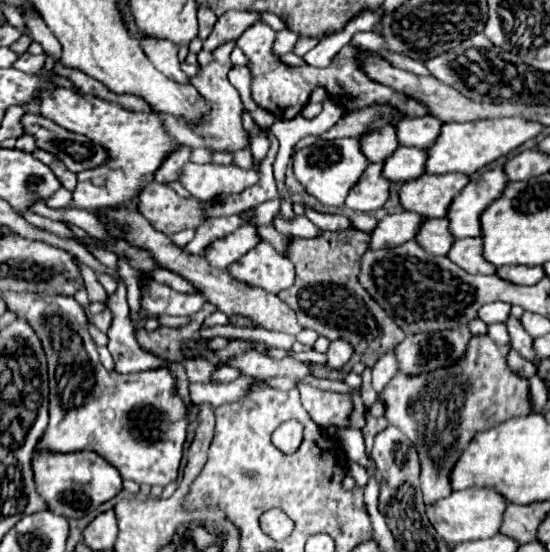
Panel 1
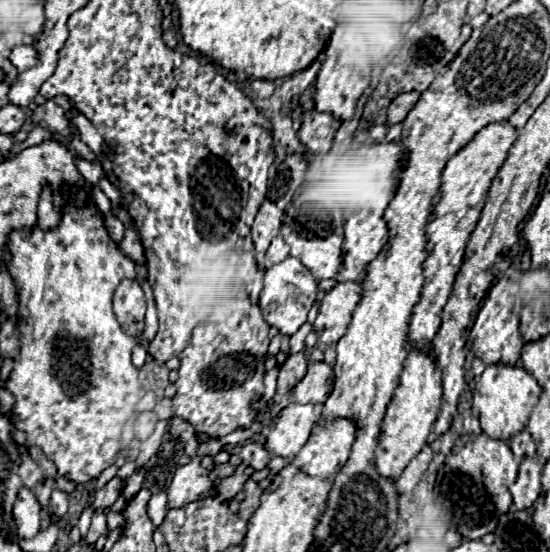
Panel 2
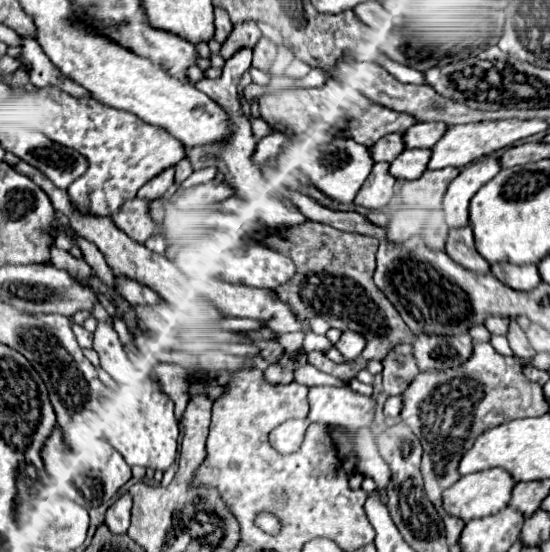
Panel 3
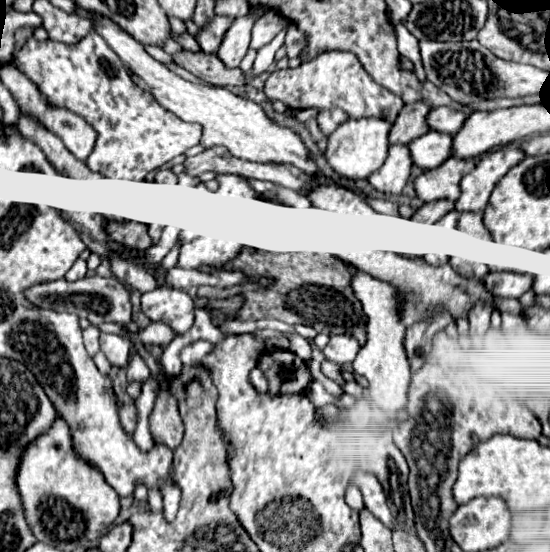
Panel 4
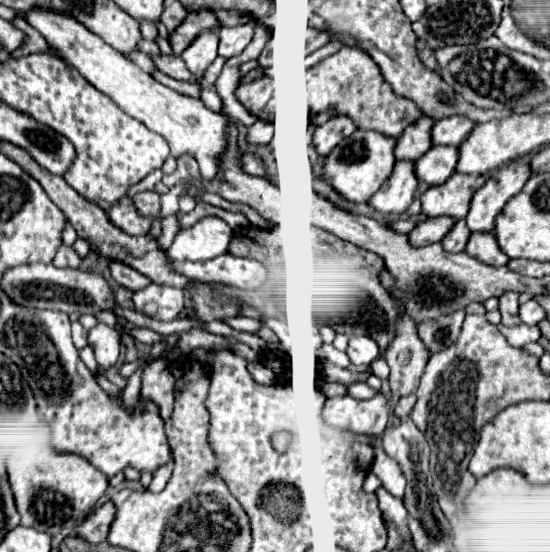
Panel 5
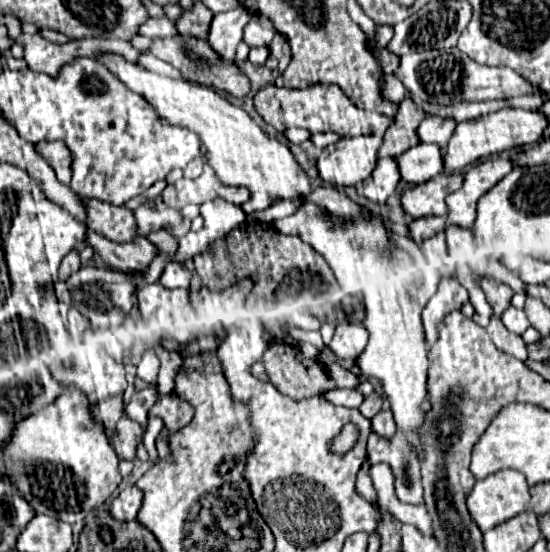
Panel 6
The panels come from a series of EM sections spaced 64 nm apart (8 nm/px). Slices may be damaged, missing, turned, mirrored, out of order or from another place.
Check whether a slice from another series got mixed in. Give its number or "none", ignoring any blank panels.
2

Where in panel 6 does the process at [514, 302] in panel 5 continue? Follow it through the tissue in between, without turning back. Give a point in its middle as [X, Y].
[500, 297]

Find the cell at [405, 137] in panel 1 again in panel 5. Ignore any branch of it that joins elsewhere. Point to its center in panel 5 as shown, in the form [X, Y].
[454, 132]

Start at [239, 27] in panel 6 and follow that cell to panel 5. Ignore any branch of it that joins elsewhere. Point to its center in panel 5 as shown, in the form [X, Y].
[197, 58]

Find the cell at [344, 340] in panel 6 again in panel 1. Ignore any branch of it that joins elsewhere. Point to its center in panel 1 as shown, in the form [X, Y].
[338, 354]

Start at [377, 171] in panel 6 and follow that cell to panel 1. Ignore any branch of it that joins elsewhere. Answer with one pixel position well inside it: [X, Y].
[368, 196]

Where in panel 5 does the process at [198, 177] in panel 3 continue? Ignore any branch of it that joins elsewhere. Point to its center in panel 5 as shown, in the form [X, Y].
[170, 202]

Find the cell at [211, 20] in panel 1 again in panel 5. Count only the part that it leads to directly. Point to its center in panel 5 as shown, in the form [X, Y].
[174, 15]

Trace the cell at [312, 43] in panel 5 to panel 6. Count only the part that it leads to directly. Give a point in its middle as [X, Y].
[280, 50]

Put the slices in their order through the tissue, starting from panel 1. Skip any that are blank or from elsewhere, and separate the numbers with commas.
1, 3, 5, 4, 6

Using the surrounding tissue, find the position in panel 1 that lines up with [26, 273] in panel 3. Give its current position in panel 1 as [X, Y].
[37, 253]

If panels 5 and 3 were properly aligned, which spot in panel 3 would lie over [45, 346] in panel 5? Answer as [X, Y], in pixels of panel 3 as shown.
[53, 347]

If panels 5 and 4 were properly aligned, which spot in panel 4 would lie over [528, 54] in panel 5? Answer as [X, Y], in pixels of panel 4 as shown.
[512, 58]

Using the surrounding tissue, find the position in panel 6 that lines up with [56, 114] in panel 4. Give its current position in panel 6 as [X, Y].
[37, 138]

